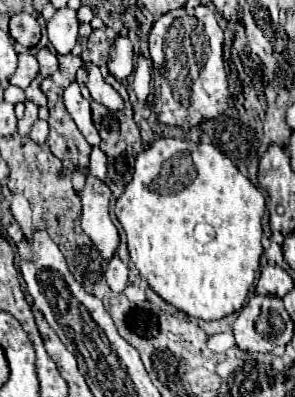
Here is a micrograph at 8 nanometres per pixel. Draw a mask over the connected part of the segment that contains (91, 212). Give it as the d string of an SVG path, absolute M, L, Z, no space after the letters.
M87 174L87 182L85 188L79 192L79 198L83 204L81 228L91 238L91 242L101 252L101 256L109 260L119 244L117 228L109 218L111 190L103 180L97 180L95 176Z

